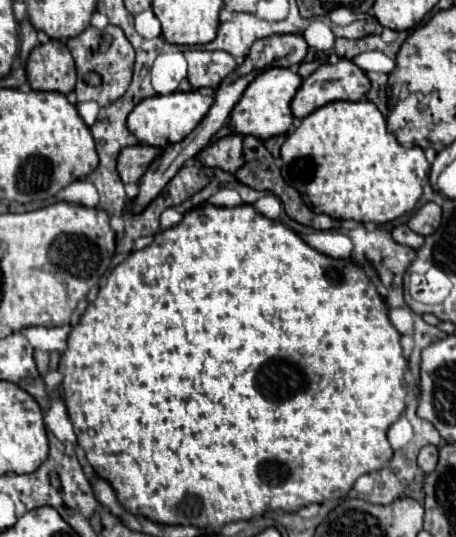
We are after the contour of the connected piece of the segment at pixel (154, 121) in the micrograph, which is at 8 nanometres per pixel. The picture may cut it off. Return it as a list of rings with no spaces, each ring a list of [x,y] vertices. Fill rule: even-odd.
[[[199,90],[193,92],[173,92],[165,96],[153,96],[135,106],[135,110],[127,118],[129,130],[145,144],[165,148],[169,144],[181,142],[187,134],[195,130],[195,126],[205,118],[209,108],[213,106],[211,94],[201,94]]]

